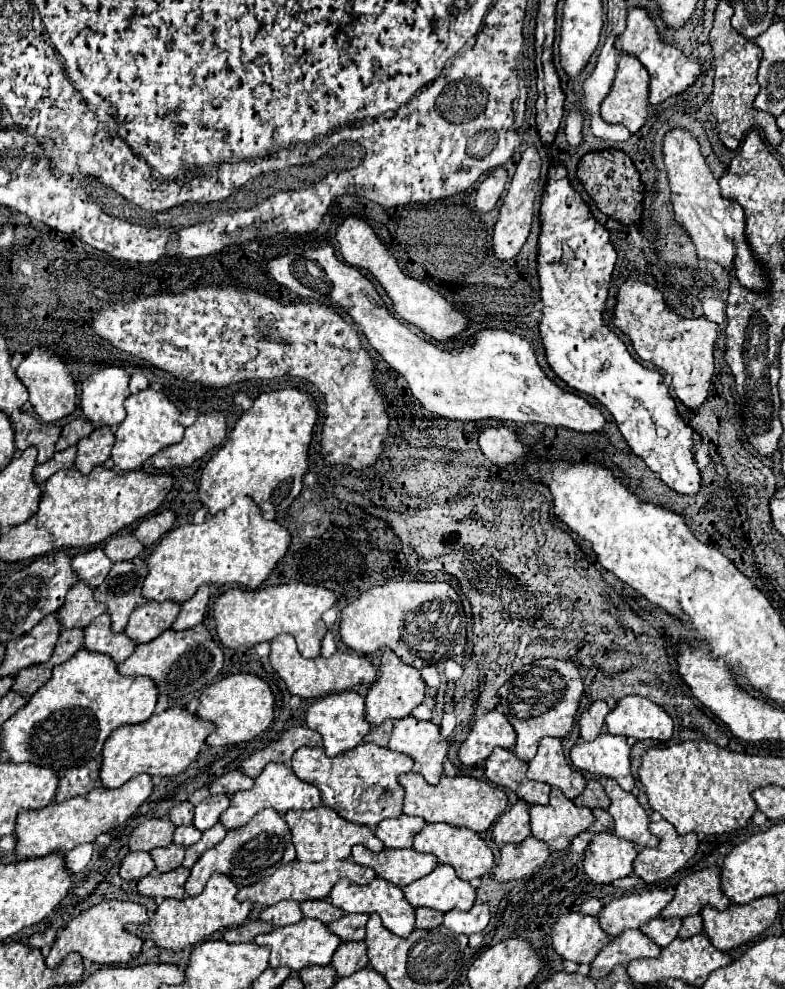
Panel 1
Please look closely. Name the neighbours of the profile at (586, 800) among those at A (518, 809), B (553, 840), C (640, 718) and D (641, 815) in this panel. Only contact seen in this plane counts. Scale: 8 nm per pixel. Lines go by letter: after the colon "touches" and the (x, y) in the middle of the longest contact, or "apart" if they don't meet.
A: apart
B: touches (582, 805)
C: apart
D: touches (608, 797)

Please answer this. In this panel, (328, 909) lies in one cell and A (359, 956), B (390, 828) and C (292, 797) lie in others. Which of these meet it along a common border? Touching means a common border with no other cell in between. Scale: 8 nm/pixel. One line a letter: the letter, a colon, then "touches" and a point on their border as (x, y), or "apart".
A: apart
B: apart
C: apart

